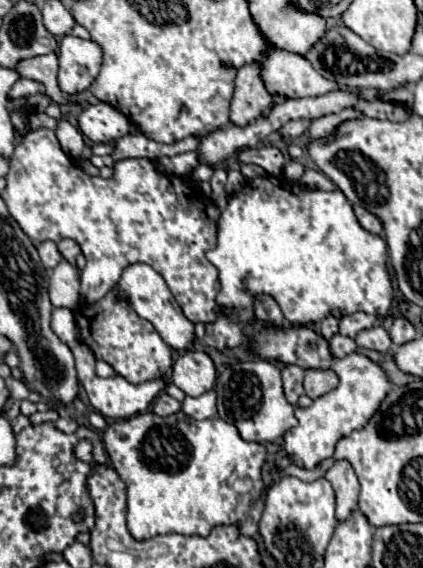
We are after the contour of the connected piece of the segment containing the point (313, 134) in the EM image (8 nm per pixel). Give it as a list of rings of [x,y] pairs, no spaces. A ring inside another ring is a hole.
[[[343,109],[343,111],[339,111],[339,113],[331,113],[331,115],[323,115],[323,117],[315,119],[309,127],[309,143],[311,143],[311,141],[317,141],[319,138],[335,134],[337,127],[339,127],[343,121],[357,119],[357,117],[361,117],[359,111],[355,111],[355,109]]]

